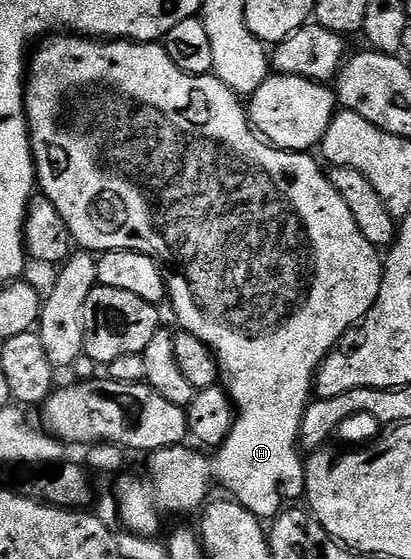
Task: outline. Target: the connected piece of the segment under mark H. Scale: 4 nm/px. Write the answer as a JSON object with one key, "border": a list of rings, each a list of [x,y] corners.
{"border":[[[55,33],[41,40],[28,59],[26,120],[30,126],[37,186],[41,194],[48,201],[52,201],[52,205],[56,205],[56,213],[64,217],[64,225],[68,225],[75,244],[91,253],[139,251],[158,262],[159,267],[164,269],[168,303],[174,306],[174,315],[178,318],[177,326],[192,333],[192,337],[200,337],[200,341],[204,341],[204,345],[208,345],[208,349],[213,351],[214,359],[218,362],[221,386],[225,387],[236,408],[232,429],[221,447],[211,454],[214,455],[211,459],[205,459],[201,455],[203,452],[193,446],[179,445],[153,452],[149,456],[150,468],[143,475],[122,473],[117,476],[119,479],[116,498],[121,524],[134,535],[157,536],[157,531],[162,527],[162,515],[186,515],[194,510],[197,512],[207,502],[213,483],[222,483],[226,490],[223,492],[244,505],[244,509],[251,511],[257,519],[273,520],[291,501],[303,498],[306,490],[306,468],[298,434],[302,428],[304,413],[312,402],[314,377],[326,356],[347,333],[361,324],[372,309],[382,284],[384,263],[380,258],[379,248],[364,241],[364,233],[360,233],[356,221],[352,221],[352,213],[348,210],[348,205],[344,205],[344,197],[340,197],[340,193],[332,189],[327,172],[318,168],[319,160],[314,160],[313,154],[281,151],[274,144],[267,143],[254,130],[243,100],[232,88],[221,83],[212,73],[184,73],[184,69],[180,69],[172,61],[172,57],[168,57],[161,42],[135,43],[128,39],[96,39],[73,33]]]}

